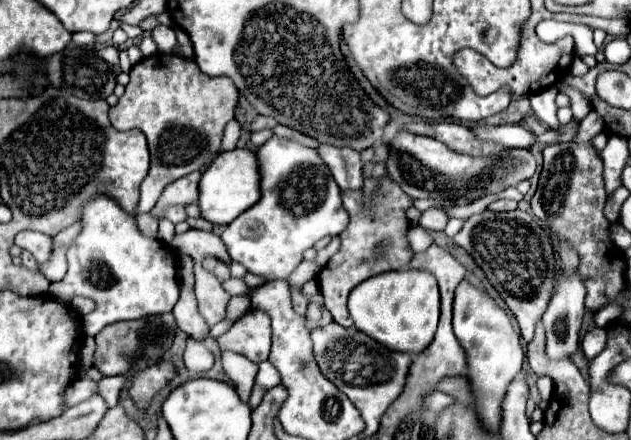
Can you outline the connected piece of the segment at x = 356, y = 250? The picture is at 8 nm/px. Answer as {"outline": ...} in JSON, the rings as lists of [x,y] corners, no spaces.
{"outline":[[[383,178],[379,198],[377,198],[377,202],[373,202],[371,210],[363,208],[361,190],[359,192],[345,190],[345,192],[341,192],[341,198],[343,198],[343,206],[347,208],[347,212],[351,216],[351,222],[339,234],[339,238],[341,238],[339,252],[319,272],[319,290],[325,298],[325,308],[331,312],[333,320],[337,324],[349,328],[349,326],[353,326],[353,320],[347,310],[349,292],[359,282],[367,280],[369,276],[405,268],[413,258],[413,252],[409,250],[409,244],[405,238],[405,234],[409,230],[405,210],[411,206],[411,198],[403,190],[393,188],[393,180],[389,180],[389,178]]]}

